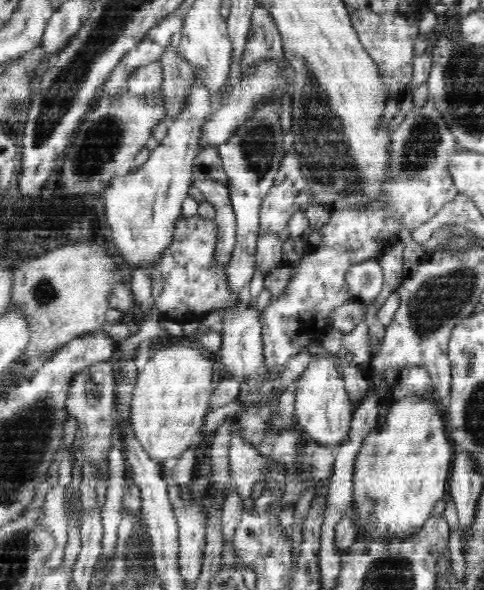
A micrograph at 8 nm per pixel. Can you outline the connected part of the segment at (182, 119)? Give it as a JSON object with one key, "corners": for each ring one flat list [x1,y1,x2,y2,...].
{"corners":[[195,76,192,86,186,93,182,108,172,117,172,123,168,124,166,136,162,142,150,152,148,160,141,167,139,167,139,171,131,171,129,172,129,175,119,176,117,179,113,179,109,187,101,193,101,196,104,198,105,205,107,205,107,221,109,221,111,231,113,231,113,241,115,241,115,245,117,245,117,251,121,253,121,257,125,259,125,263,127,263,131,269,141,267,141,265,147,265,147,267,156,265,157,267,157,265,159,265,159,261,161,261,163,256,166,255,167,249,170,248,171,240,174,237,175,223,177,223,178,219,182,216,181,203,183,203,183,199,188,196,187,191,189,191,189,187,191,187,193,182,193,161,199,152,200,134,203,133,203,123,207,121,209,113,211,113,211,94,207,92,207,88,203,87,203,84,199,83,199,76]]}

